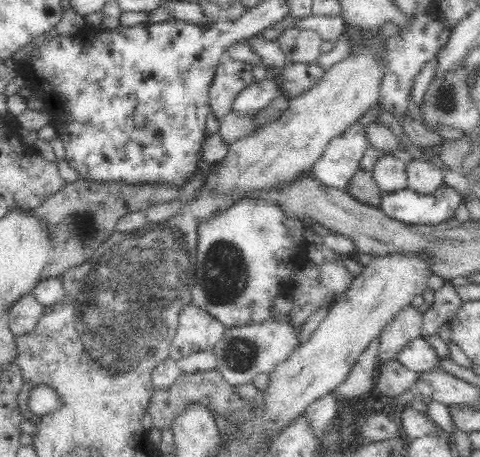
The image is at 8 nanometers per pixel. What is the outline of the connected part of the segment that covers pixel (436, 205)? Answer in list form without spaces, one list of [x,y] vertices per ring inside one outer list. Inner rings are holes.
[[[444,184],[429,194],[421,194],[408,187],[384,193],[380,208],[388,217],[405,224],[438,225],[454,218],[460,203],[460,193]]]

